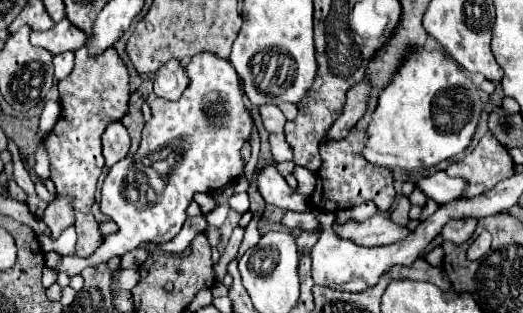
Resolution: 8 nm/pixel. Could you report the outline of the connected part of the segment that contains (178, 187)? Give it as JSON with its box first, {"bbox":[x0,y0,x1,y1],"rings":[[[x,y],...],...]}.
{"bbox":[51,53,253,277],"rings":[[[199,53],[187,65],[187,75],[191,79],[187,91],[181,95],[179,101],[165,101],[157,97],[151,103],[151,119],[145,123],[141,133],[141,145],[133,159],[123,159],[107,173],[103,183],[103,199],[101,211],[119,225],[119,231],[109,235],[105,243],[89,257],[71,257],[61,255],[61,263],[51,267],[57,273],[65,273],[73,277],[81,273],[87,265],[97,265],[99,261],[109,261],[115,255],[123,255],[133,251],[141,243],[167,243],[171,241],[183,227],[187,219],[187,207],[193,201],[195,193],[213,193],[231,185],[235,179],[245,175],[245,159],[241,149],[247,141],[251,141],[253,121],[251,115],[241,99],[239,91],[239,77],[233,65],[227,59],[215,57],[213,53]]]}

